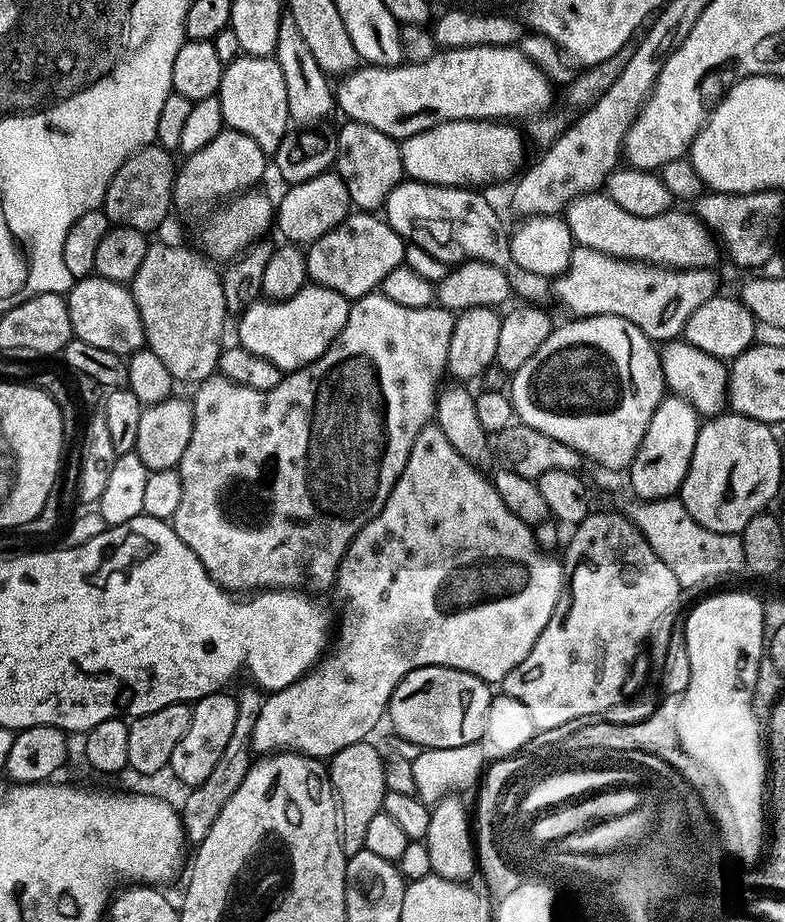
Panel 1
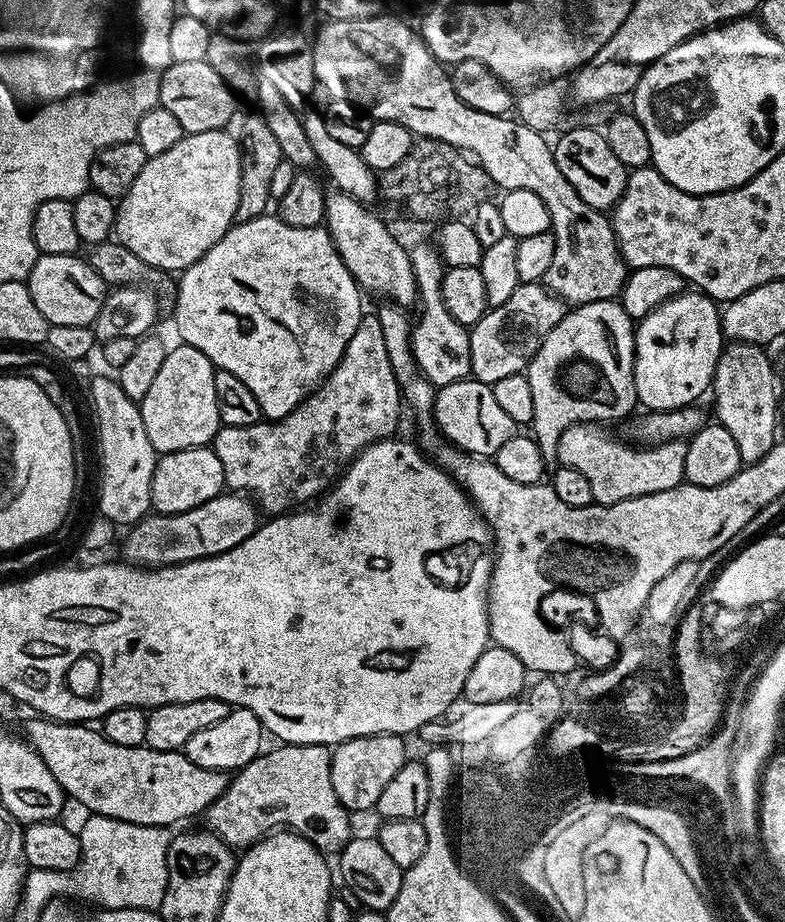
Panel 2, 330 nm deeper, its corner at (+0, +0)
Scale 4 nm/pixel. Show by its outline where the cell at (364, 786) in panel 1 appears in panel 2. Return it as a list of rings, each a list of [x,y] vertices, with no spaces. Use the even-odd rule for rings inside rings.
[[[286,743],[276,747],[280,748],[261,751],[231,777],[227,790],[212,803],[211,831],[229,848],[247,850],[273,830],[287,826],[297,834],[316,832],[314,843],[321,853],[343,852],[354,829],[348,821],[348,809],[342,806],[338,794],[334,794],[334,782],[330,778],[332,748],[327,744]]]

